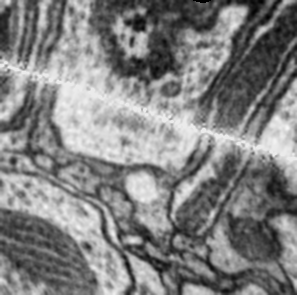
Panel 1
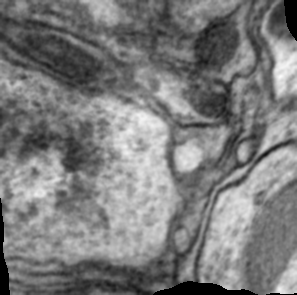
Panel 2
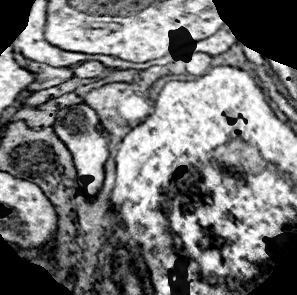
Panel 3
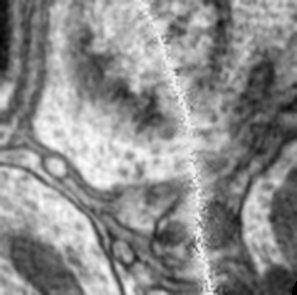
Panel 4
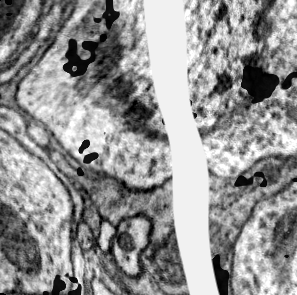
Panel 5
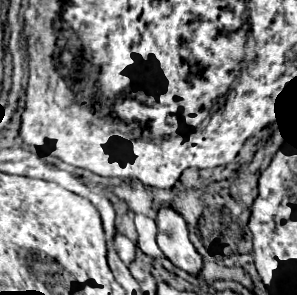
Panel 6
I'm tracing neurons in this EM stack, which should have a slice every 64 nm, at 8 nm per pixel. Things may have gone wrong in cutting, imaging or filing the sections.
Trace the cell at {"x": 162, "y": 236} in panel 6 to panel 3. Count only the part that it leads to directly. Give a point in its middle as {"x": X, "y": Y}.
{"x": 77, "y": 127}

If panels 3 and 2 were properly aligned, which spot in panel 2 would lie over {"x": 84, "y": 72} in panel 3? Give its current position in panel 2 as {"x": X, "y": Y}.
{"x": 246, "y": 144}

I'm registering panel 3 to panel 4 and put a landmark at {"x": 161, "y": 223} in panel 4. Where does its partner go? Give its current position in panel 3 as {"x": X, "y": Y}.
{"x": 91, "y": 112}

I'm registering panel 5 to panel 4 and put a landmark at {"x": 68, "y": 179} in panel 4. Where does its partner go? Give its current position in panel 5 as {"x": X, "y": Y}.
{"x": 50, "y": 147}

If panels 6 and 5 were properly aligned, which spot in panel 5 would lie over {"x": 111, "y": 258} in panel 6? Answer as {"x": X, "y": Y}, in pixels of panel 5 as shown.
{"x": 73, "y": 242}

